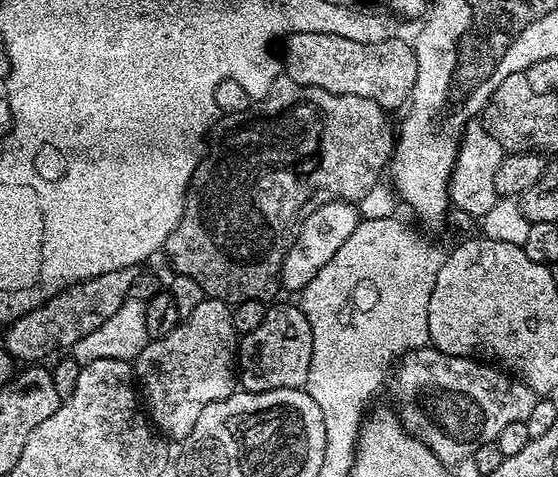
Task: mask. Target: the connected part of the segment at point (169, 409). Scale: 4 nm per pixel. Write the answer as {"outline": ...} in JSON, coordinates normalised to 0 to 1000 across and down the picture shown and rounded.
{"outline":[[[371,627],[358,635],[358,644],[351,644],[351,652],[324,667],[319,683],[301,694],[301,702],[274,709],[258,727],[258,736],[251,736],[251,744],[238,759],[240,788],[251,809],[251,832],[258,843],[260,864],[276,897],[292,916],[306,927],[314,925],[312,929],[332,925],[337,912],[344,912],[344,895],[351,895],[351,878],[358,878],[358,862],[366,862],[373,845],[409,836],[421,824],[419,788],[428,713],[428,700],[419,696],[414,642],[401,631]]]}

